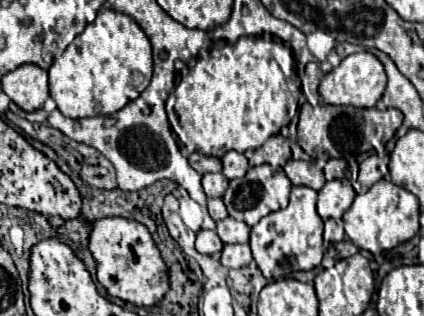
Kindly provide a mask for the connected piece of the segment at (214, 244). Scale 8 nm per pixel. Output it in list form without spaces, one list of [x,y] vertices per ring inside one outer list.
[[[201,229],[201,231],[197,233],[197,243],[195,243],[195,247],[197,247],[199,253],[217,255],[217,253],[221,253],[221,249],[223,249],[223,241],[219,239],[219,235],[217,235],[215,231],[205,231],[205,229]]]

